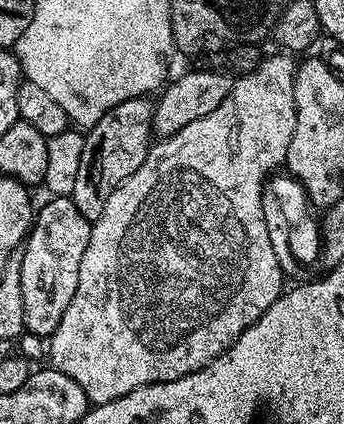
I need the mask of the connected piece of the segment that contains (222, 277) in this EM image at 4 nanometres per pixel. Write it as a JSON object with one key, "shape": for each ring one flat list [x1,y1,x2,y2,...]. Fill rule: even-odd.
{"shape":[[277,54,281,55,273,55,270,59,269,56,262,58,261,62,252,71,246,71,240,77,234,78,233,88,229,90,223,105,219,105,219,109,207,113,207,117,199,117,199,121,191,121,191,125,179,129,179,133,175,133,171,138,154,142,149,148,143,165,139,165,139,169,135,169,135,173,131,173,131,177,127,177,127,181,123,181,123,185,119,185,119,189,115,189,115,193,111,193,111,197,107,197,107,206,104,207,103,213,99,213,99,217,92,220,91,241,87,241,87,250,83,252,83,261,79,261,79,285,75,289,75,297,71,297,71,305,67,305,67,313,63,313,63,321,59,321,59,329,55,329,55,333,48,336,47,339,47,359,48,362,53,362,50,363,52,370,71,377,71,381,75,381,75,385,79,385,79,389,83,389,83,393,87,393,90,404,110,403,135,389,139,389,143,385,175,381,179,377,187,377,187,373,195,373,199,369,203,369,208,363,218,359,246,329,251,325,255,325,255,321,259,321,259,317,263,317,263,313,267,313,267,309,271,309,271,305,275,305,275,301,286,290,287,276,281,271,279,261,275,259,275,252,271,247,271,238,267,233,267,223,264,221,263,203,267,180,278,170,277,166,280,168,284,164,287,157,287,147,291,142,292,134,295,133,295,76,298,64,294,61,292,63,289,60,292,58,288,54]]}

